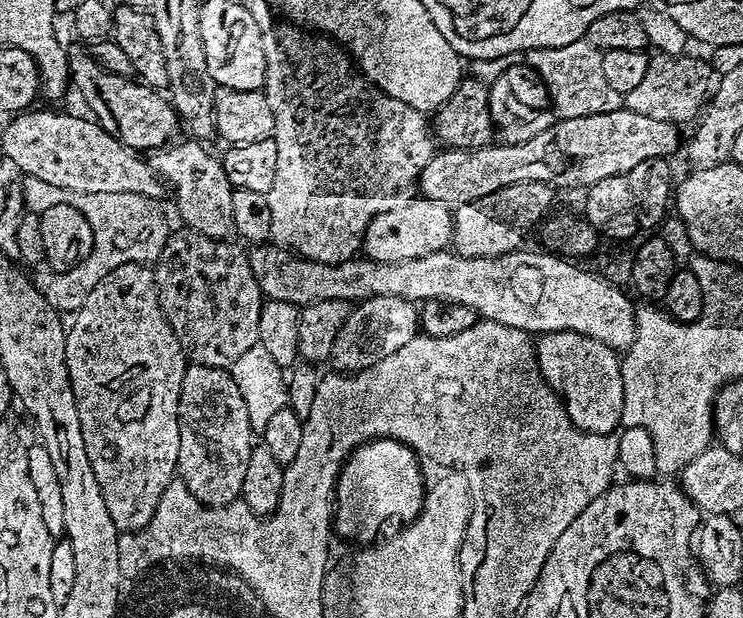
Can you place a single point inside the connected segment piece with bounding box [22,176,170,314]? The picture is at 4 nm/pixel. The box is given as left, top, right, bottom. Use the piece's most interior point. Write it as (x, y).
(128, 228)

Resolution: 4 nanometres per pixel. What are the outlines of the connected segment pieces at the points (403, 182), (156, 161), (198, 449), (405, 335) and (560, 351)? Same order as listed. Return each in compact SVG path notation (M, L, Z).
M284 22L281 28L280 25L273 26L270 31L265 32L264 49L266 50L266 82L262 91L268 97L270 110L274 110L272 139L278 146L278 170L274 174L274 186L266 194L270 202L271 243L289 254L302 256L306 260L322 264L346 262L361 251L364 231L366 226L370 226L374 217L386 210L398 210L406 206L417 195L422 170L426 170L434 155L434 147L432 148L434 132L430 127L429 117L423 112L406 106L406 102L398 102L398 98L390 98L390 94L371 84L356 67L352 57L330 36L305 30L291 22Z
M192 138L187 139L159 149L151 157L152 169L170 189L170 196L176 199L176 208L191 231L215 240L229 239L234 232L233 187L230 178L226 178L223 163L217 157L215 160L200 145L203 143Z
M189 363L184 369L180 391L180 449L176 466L179 479L184 481L190 494L194 494L198 502L208 504L211 508L221 508L223 504L240 500L246 466L250 463L250 454L254 447L252 439L254 433L250 418L246 418L246 402L242 402L242 394L231 371Z
M375 296L369 300L359 301L349 311L338 338L334 338L334 350L330 357L335 371L340 374L355 374L370 370L390 354L402 350L406 342L418 335L420 313L417 305L406 298L382 298Z
M546 332L534 344L542 378L564 401L570 422L583 432L603 436L613 435L615 428L621 427L624 401L621 357L608 346L605 341L577 332Z

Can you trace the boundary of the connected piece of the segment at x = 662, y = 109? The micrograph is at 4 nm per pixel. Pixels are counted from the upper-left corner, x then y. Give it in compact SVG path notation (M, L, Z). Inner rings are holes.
M660 53L651 55L641 84L625 93L624 106L634 110L636 114L645 115L646 118L670 121L675 124L690 121L693 123L709 99L714 71L707 59L690 57L675 58Z

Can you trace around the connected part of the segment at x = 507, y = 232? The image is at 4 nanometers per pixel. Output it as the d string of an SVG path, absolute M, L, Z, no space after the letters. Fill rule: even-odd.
M530 182L506 186L502 190L494 190L494 194L486 194L486 198L466 202L466 206L455 209L451 247L460 256L501 256L517 251L528 231L532 227L535 229L549 215L552 195L554 192L549 185Z

